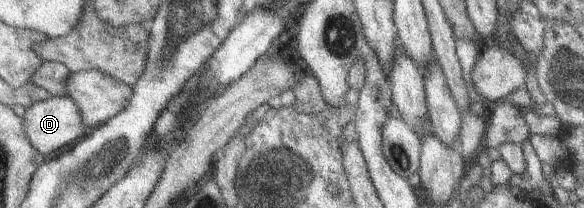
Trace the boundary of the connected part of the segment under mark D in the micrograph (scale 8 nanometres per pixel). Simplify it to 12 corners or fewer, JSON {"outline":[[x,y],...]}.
{"outline":[[65,95],[31,104],[21,116],[33,149],[49,156],[85,135]]}

